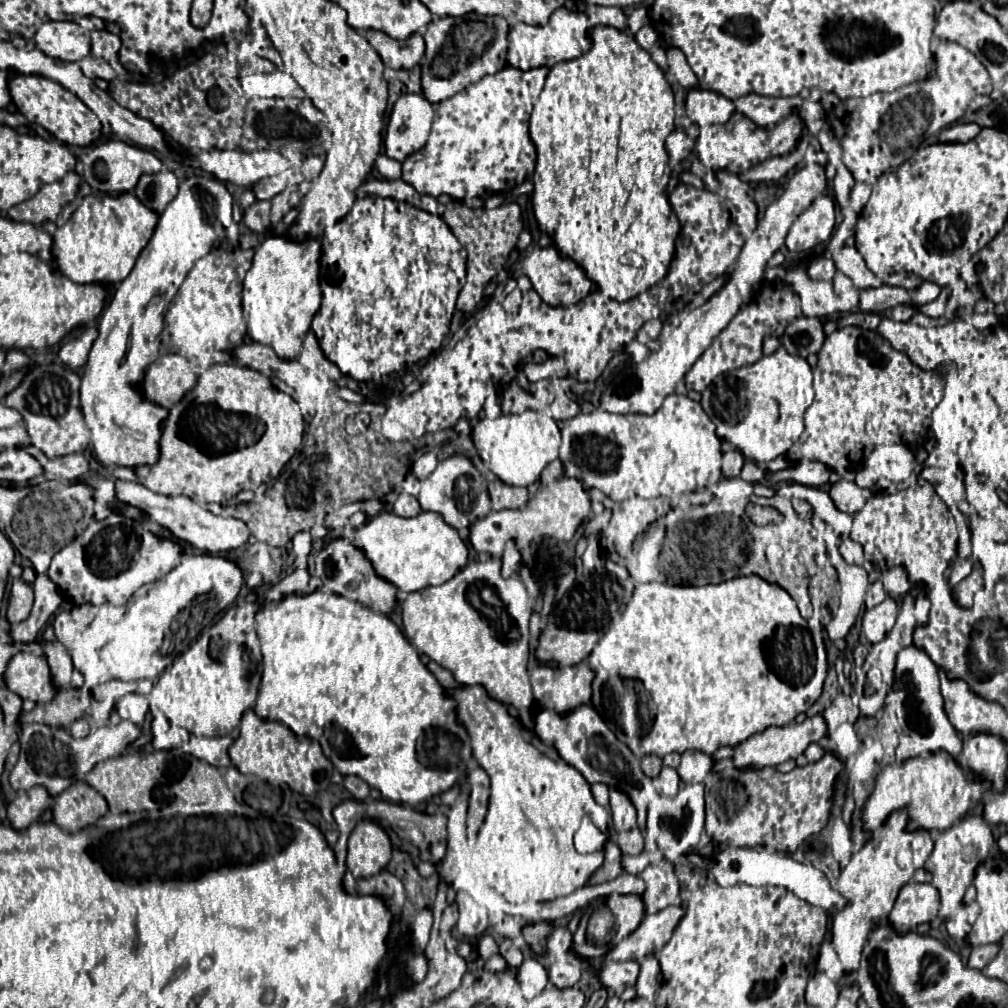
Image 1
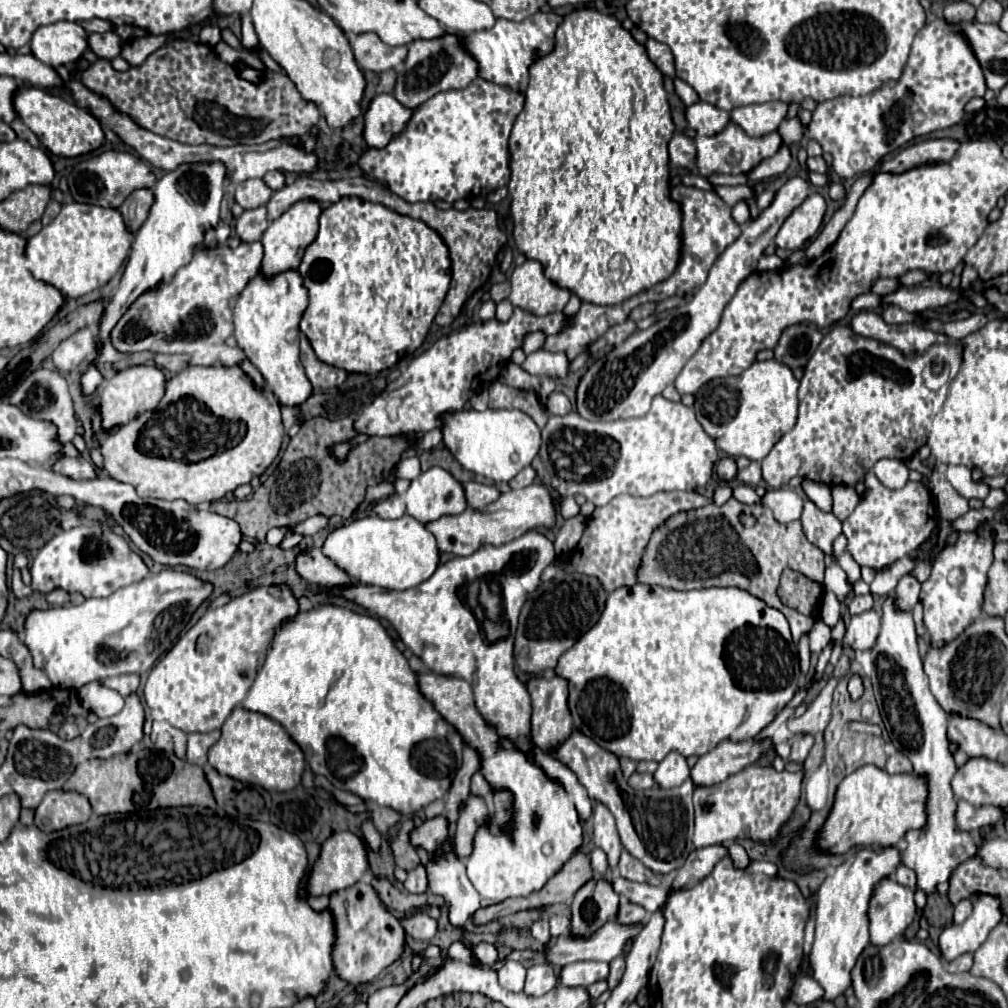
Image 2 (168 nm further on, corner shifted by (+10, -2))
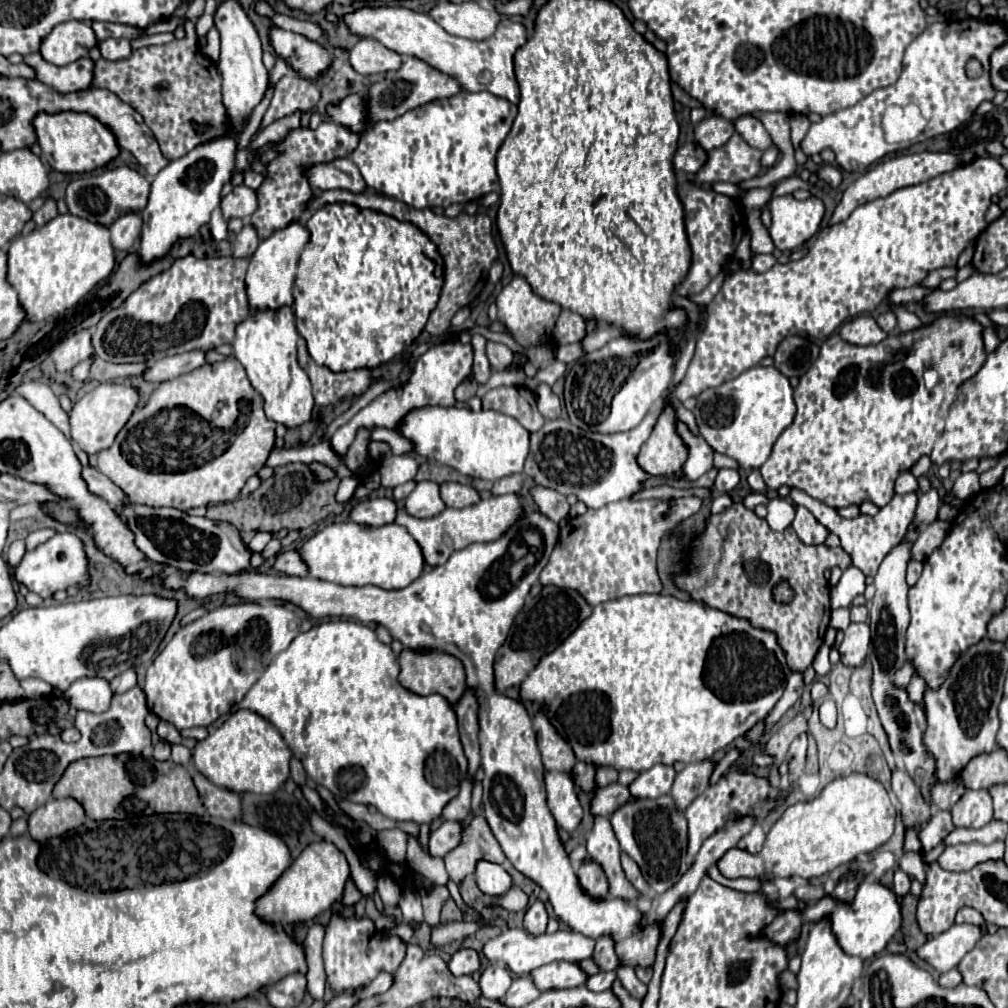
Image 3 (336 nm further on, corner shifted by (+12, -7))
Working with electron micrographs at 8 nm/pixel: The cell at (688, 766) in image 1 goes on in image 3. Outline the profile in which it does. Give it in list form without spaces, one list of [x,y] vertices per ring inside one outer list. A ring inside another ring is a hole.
[[[654,765],[648,771],[642,771],[636,781],[630,785],[634,797],[660,797],[670,793],[676,779],[676,769],[672,765]]]

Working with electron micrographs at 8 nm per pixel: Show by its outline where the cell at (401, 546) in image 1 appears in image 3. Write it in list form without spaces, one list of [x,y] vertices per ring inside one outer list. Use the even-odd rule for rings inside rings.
[[[354,521],[332,523],[312,539],[308,539],[300,555],[308,571],[316,579],[332,581],[338,585],[376,585],[382,589],[404,589],[416,581],[424,569],[424,555],[420,545],[406,527],[390,523],[384,527],[358,525]]]

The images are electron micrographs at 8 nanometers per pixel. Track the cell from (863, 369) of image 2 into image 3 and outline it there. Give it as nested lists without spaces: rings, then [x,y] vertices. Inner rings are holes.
[[[944,315],[944,317],[938,317],[932,325],[924,325],[920,329],[916,329],[916,331],[910,331],[910,333],[890,333],[878,345],[866,345],[866,347],[852,345],[852,343],[840,339],[838,333],[830,335],[822,343],[822,349],[820,349],[820,355],[818,355],[816,363],[800,377],[800,383],[794,389],[794,401],[796,401],[798,411],[796,411],[796,417],[794,417],[792,425],[778,437],[778,441],[772,447],[772,453],[770,453],[768,461],[760,467],[762,479],[764,479],[766,487],[772,489],[772,491],[776,491],[782,485],[796,487],[796,489],[806,491],[810,497],[814,497],[814,499],[818,499],[818,501],[834,507],[834,509],[848,507],[848,505],[860,505],[862,501],[872,501],[878,507],[884,507],[892,499],[892,495],[894,495],[894,481],[896,481],[896,477],[902,471],[908,471],[922,455],[930,455],[932,445],[942,435],[944,419],[948,415],[948,409],[956,401],[956,389],[960,387],[960,383],[964,383],[966,379],[970,379],[982,367],[984,361],[986,361],[986,349],[984,349],[984,341],[982,341],[982,325],[978,325],[976,321],[972,321],[968,315]],[[924,365],[934,365],[938,369],[938,373],[940,373],[940,383],[932,391],[928,391],[924,387],[924,381],[922,381],[922,369],[924,369]]]

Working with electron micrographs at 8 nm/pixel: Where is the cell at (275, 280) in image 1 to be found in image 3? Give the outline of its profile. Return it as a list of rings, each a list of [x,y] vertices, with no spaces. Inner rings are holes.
[[[284,305],[280,309],[250,309],[250,315],[244,323],[238,323],[236,335],[232,341],[234,357],[244,365],[252,387],[264,399],[266,417],[284,423],[286,427],[298,427],[312,417],[314,397],[306,371],[298,365],[296,359],[296,341],[298,331],[294,325],[292,307]]]

